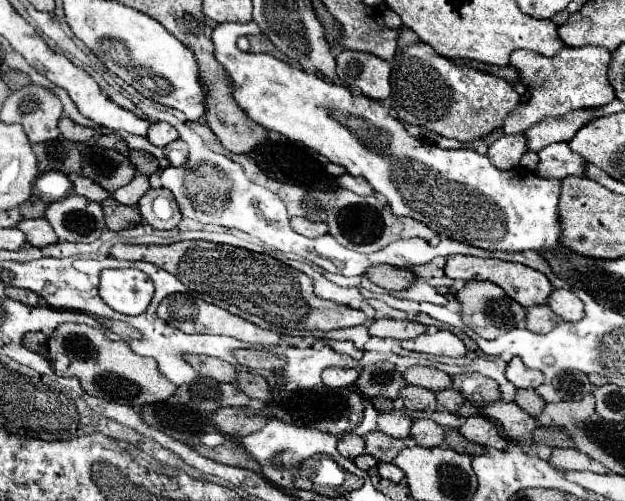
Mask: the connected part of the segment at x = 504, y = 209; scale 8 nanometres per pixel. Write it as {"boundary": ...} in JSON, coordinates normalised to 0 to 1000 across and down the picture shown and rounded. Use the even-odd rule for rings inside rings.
{"boundary":[[[406,42],[394,48],[352,46],[339,62],[346,98],[342,114],[371,158],[374,202],[403,242],[429,261],[451,265],[472,287],[522,309],[531,325],[554,333],[560,349],[579,349],[621,397],[630,429],[662,433],[704,469],[749,481],[758,493],[784,501],[886,501],[893,493],[896,357],[867,357],[854,345],[845,345],[842,337],[800,341],[778,309],[765,309],[762,297],[749,289],[736,297],[704,297],[688,281],[662,277],[650,265],[643,246],[605,202],[582,190],[563,190],[560,178],[525,166],[509,150],[480,142],[435,110],[384,102],[379,94],[381,76],[400,70],[416,70],[416,58]]]}

